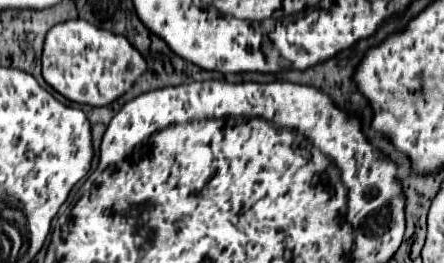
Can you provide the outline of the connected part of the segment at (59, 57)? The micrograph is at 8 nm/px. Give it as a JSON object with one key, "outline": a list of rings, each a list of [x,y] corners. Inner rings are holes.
{"outline":[[[69,19],[49,29],[43,47],[43,77],[63,97],[85,105],[111,105],[147,71],[145,59],[129,41],[85,19]]]}

